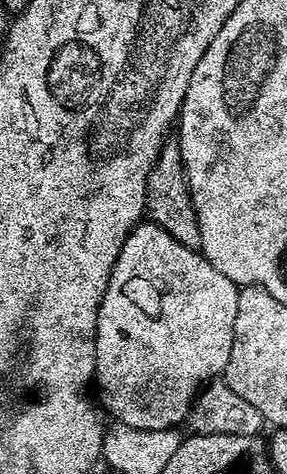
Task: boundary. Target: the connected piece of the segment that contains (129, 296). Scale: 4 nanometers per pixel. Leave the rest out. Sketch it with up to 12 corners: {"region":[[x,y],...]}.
{"region":[[151,219],[98,307],[115,420],[175,429],[219,378],[240,289]]}

